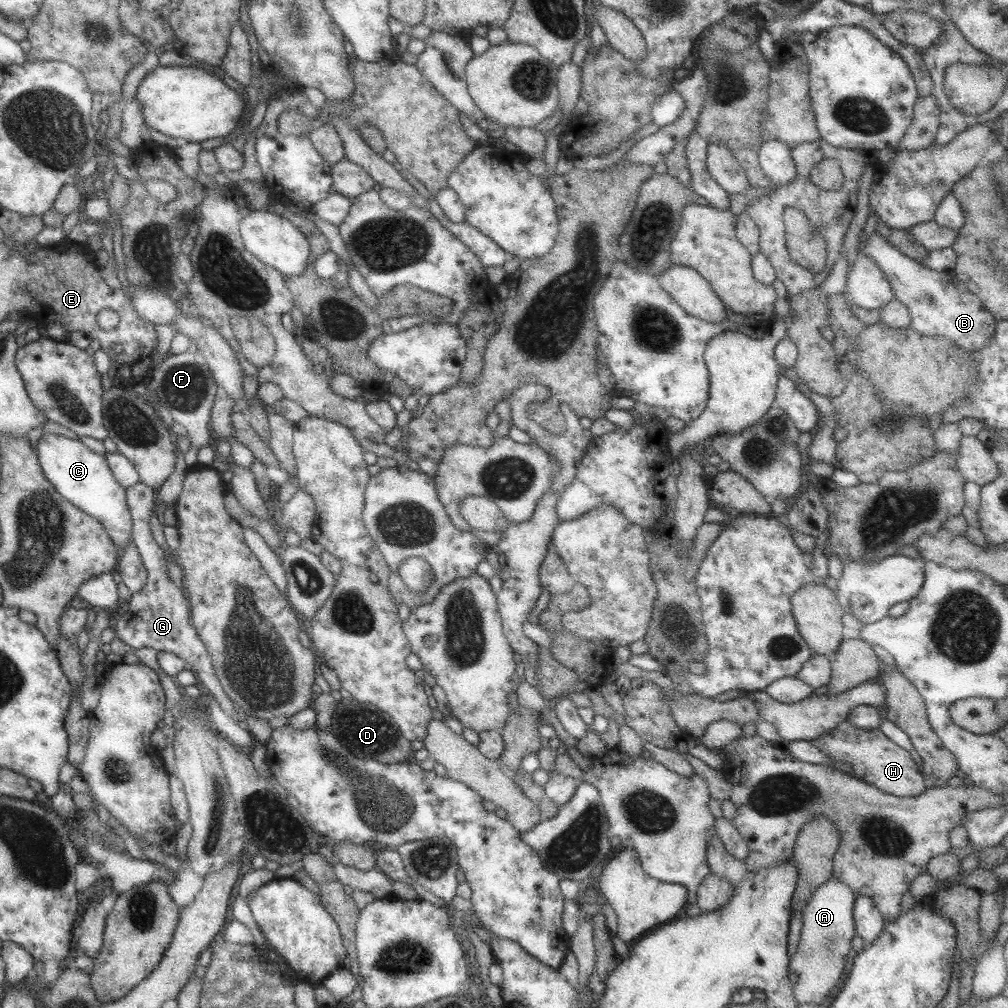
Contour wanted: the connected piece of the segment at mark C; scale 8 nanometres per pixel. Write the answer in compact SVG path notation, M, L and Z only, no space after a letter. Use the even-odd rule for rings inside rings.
M56 433L42 434L36 445L38 463L44 477L55 487L59 496L74 507L97 519L107 531L117 552L131 544L132 520L126 504L126 490L115 480L104 455L89 450L79 439Z

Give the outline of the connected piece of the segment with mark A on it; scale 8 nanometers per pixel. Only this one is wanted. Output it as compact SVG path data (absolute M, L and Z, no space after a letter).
M831 876L815 889L801 909L799 942L788 963L792 974L793 998L798 1005L823 1004L831 988L843 977L843 967L851 950L851 938L856 935L852 917L855 897L846 884Z

